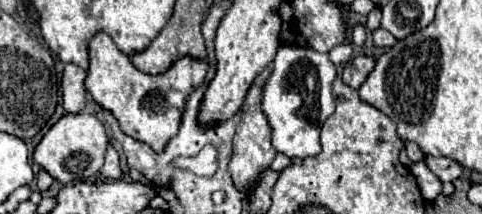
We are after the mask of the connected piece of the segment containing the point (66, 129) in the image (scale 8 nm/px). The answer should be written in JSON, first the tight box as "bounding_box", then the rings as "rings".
{"bounding_box":[34,114,108,184],"rings":[[[66,114],[62,116],[40,140],[34,148],[34,164],[44,168],[54,180],[62,184],[70,184],[76,180],[88,180],[98,174],[104,164],[108,148],[108,138],[102,122],[92,114]]]}

